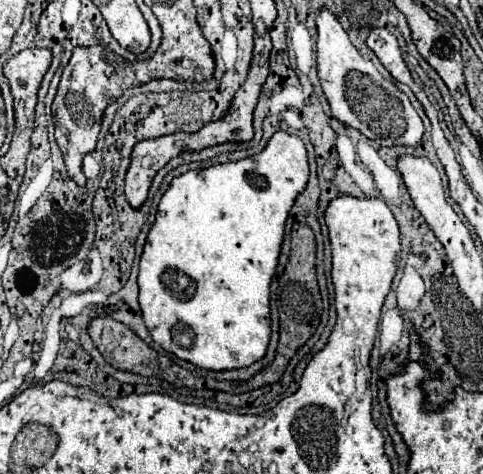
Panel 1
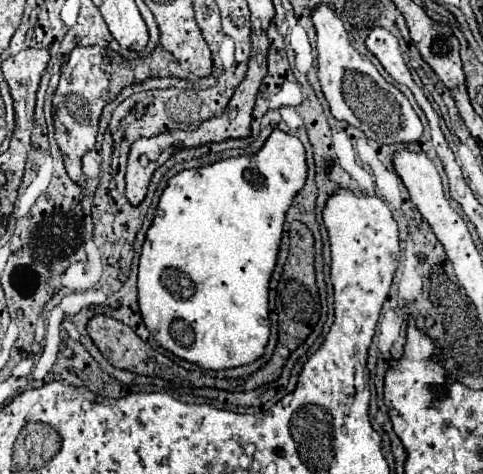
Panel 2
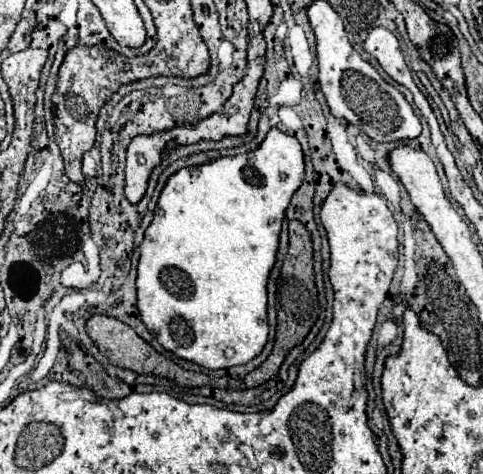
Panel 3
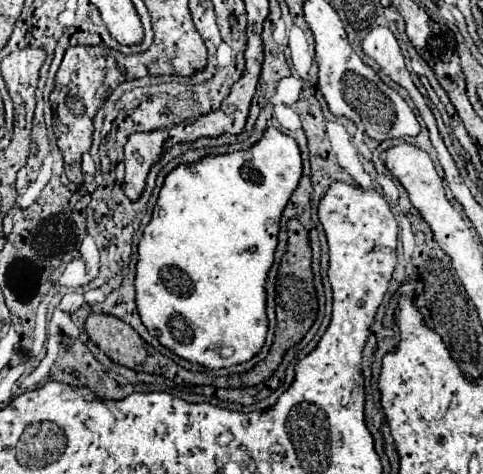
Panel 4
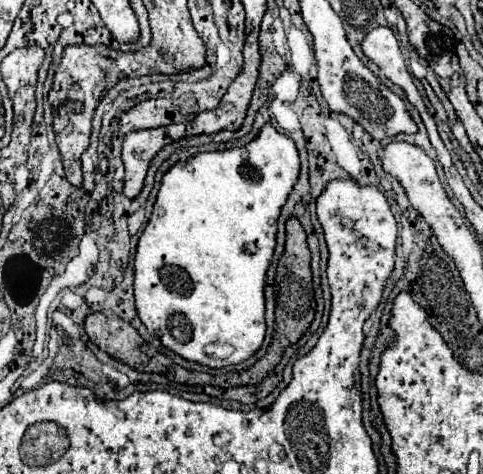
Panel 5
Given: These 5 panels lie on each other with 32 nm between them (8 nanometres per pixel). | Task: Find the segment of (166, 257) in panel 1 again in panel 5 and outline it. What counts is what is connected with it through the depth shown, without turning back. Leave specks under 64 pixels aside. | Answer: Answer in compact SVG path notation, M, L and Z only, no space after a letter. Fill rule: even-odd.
M264 124L262 130L258 132L258 136L242 146L242 148L232 148L232 150L216 150L216 152L198 152L192 158L186 160L178 160L164 176L162 176L162 184L152 208L152 216L138 240L138 248L136 248L136 258L134 258L134 298L136 298L136 312L142 320L142 324L146 326L146 330L150 334L170 334L170 342L162 342L166 348L170 348L172 352L176 352L178 356L192 360L192 362L200 362L206 364L210 368L222 368L228 364L238 364L242 360L246 360L248 356L252 356L266 334L266 322L264 322L264 280L266 280L266 270L270 266L272 254L274 254L274 246L276 246L276 220L280 216L280 208L284 206L292 186L296 184L300 172L300 158L298 158L298 150L294 146L294 142L276 132L276 128L272 124ZM210 342L226 342L232 344L236 350L232 352L230 358L222 360L222 362L214 362L214 358L204 356L202 348Z

